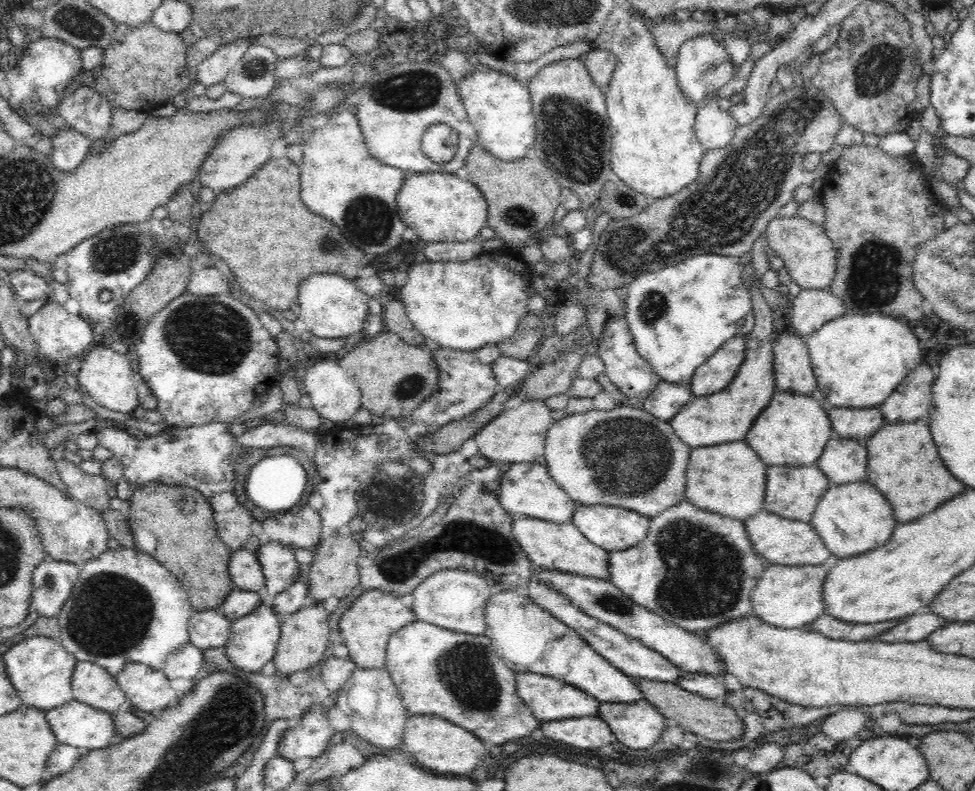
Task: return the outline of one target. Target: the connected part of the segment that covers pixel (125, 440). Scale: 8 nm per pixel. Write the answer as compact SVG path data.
M214 422L210 424L202 424L200 426L192 426L188 428L180 428L176 426L167 427L162 434L158 436L147 435L143 440L138 440L133 433L128 430L117 429L115 427L106 427L97 433L99 445L108 448L113 452L123 465L123 476L130 483L140 486L146 483L162 483L167 485L189 486L199 490L206 499L217 492L232 490L232 480L234 480L234 470L230 466L230 460L234 457L236 450L236 436L229 431L230 423Z

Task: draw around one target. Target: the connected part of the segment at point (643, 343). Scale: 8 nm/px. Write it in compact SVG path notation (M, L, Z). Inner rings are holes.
M704 254L656 273L640 275L628 285L626 312L622 314L627 321L628 331L632 333L636 350L652 365L661 380L688 385L696 369L738 332L735 326L738 320L753 310L749 288L742 280L742 271L734 257Z

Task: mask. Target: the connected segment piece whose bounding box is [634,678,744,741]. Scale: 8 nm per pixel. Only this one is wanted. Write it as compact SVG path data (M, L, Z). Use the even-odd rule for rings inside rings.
M634 679L636 679L636 685L640 686L643 698L652 703L670 722L679 724L687 732L712 741L731 741L744 736L743 720L723 700L707 699L692 692L686 692L675 682L665 683L650 679Z

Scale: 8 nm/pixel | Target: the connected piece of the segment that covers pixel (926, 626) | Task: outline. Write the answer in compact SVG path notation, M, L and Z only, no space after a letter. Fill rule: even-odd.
M926 609L905 617L894 628L874 636L871 640L885 643L918 642L925 640L932 632L936 632L938 628L942 628L947 623L948 620L944 617L940 617L934 611Z

